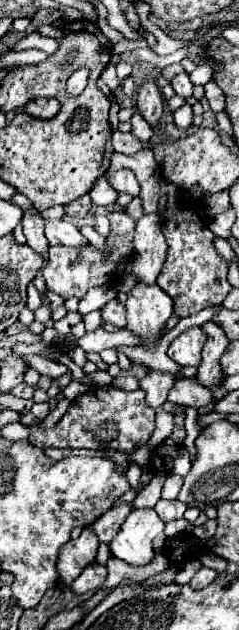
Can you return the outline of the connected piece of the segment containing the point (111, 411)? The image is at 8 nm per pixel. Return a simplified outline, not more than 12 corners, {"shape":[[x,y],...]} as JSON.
{"shape":[[90,387],[50,429],[30,411],[34,447],[132,455],[154,433],[142,389]]}

